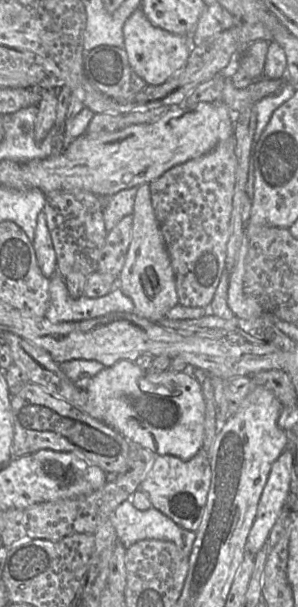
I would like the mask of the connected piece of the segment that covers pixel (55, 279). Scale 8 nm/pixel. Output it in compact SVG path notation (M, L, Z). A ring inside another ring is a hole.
M56 265L56 270L54 275L50 278L50 284L49 284L49 306L46 311L45 317L50 320L53 323L59 323L59 322L71 322L71 321L82 321L82 320L88 320L88 319L93 319L96 317L104 316L110 313L114 312L126 312L126 313L133 313L135 310L134 303L133 301L126 296L122 290L116 286L114 287L109 294L102 296L100 298L88 298L86 296L82 296L79 298L73 298L70 296L64 278L63 276L59 273L57 270L57 265Z

